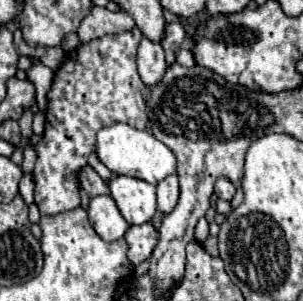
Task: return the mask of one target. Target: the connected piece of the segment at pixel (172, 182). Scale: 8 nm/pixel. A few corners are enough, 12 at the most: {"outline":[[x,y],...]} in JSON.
{"outline":[[178,177],[158,187],[158,211],[166,215],[178,203]]}

